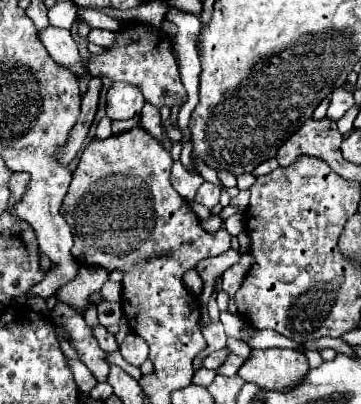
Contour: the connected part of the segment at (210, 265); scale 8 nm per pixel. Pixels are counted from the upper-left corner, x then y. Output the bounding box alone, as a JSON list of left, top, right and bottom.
[196,249,240,307]

